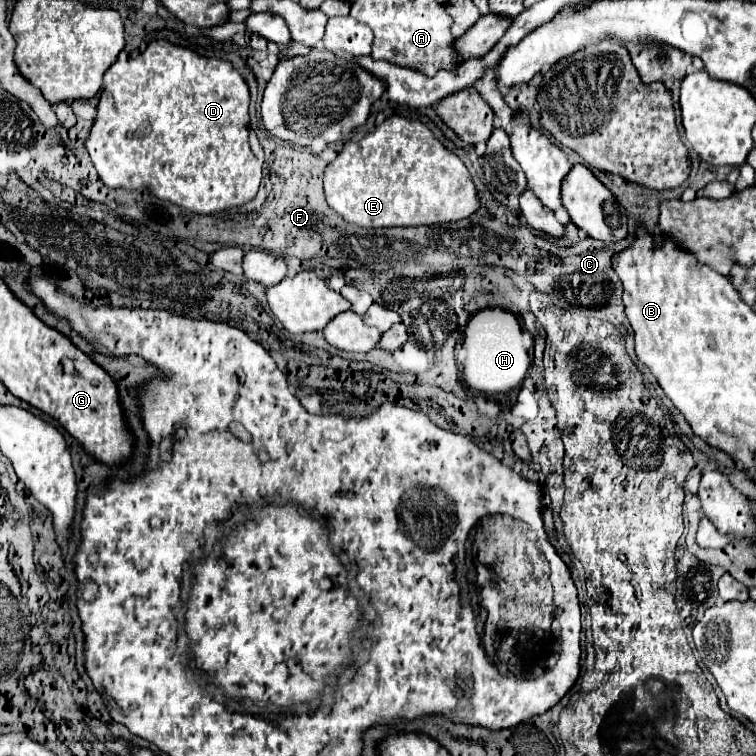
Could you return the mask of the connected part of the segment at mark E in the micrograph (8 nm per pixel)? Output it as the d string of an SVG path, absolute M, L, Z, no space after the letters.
M401 115L385 119L361 141L347 141L343 145L337 159L325 169L325 195L331 209L335 209L347 223L359 227L439 225L465 219L481 207L477 199L477 187L471 181L463 161L455 153L447 151L421 121Z

